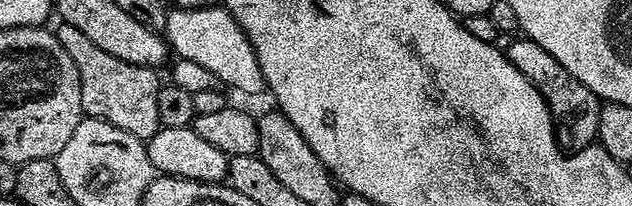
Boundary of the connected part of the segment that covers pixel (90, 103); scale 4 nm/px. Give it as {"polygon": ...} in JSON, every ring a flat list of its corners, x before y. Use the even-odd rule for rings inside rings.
{"polygon":[[65,23,59,24,56,36,60,47,68,51,72,63,76,63,76,71,80,71,80,99,82,112,87,117,95,117,101,121,112,123,112,127,120,127,120,131,128,131,128,135,148,139,160,128,160,115,156,112,156,95,160,78,148,65,124,63,124,59,116,59,116,55,108,55,108,51,100,51,88,35,76,31,76,27]]}

